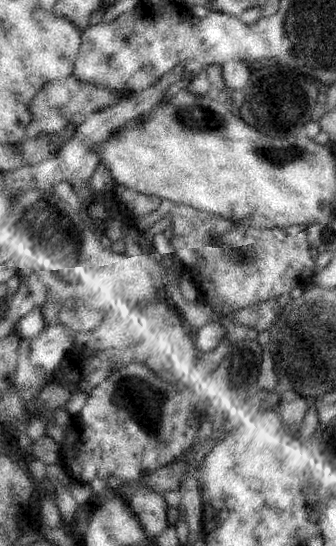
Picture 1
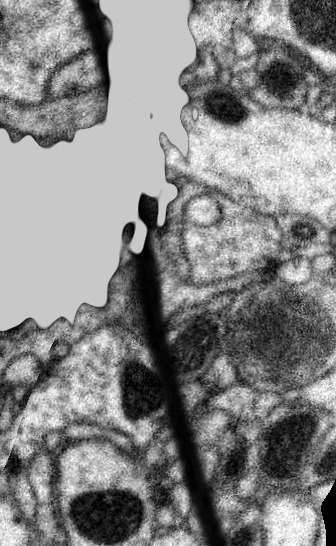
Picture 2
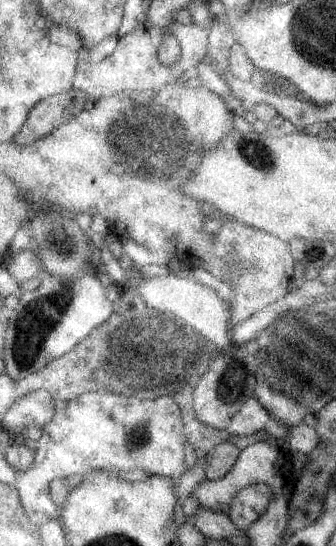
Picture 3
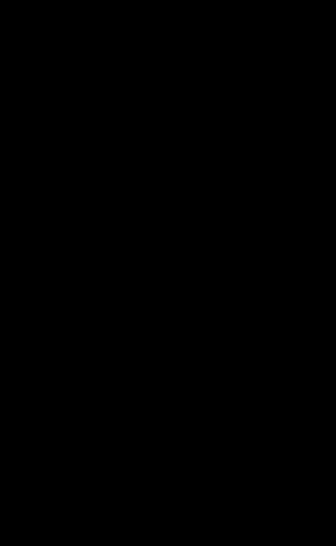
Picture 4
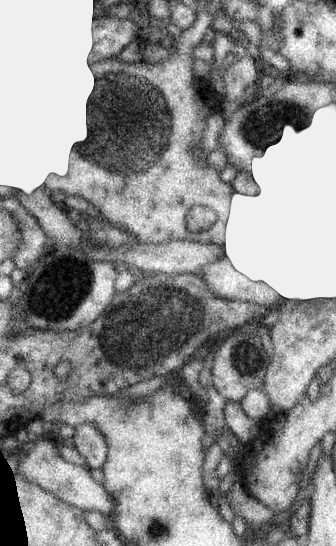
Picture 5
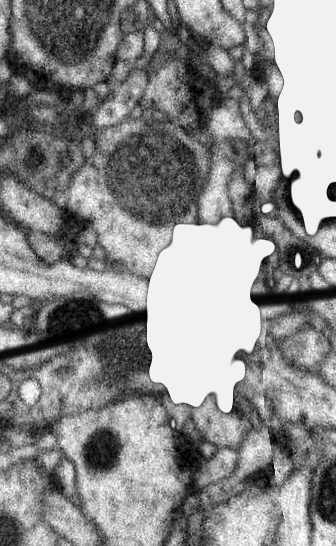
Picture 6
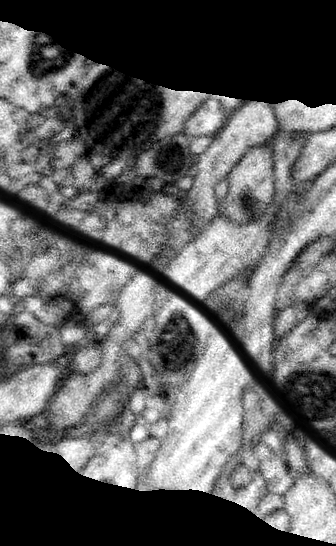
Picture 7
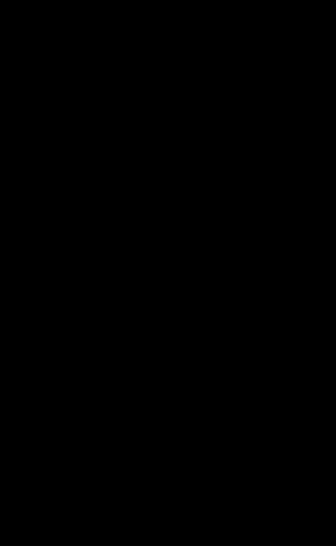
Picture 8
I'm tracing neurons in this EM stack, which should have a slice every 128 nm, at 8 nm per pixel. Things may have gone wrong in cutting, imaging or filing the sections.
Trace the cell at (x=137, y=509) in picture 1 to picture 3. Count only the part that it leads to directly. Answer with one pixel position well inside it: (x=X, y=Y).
(x=101, y=431)

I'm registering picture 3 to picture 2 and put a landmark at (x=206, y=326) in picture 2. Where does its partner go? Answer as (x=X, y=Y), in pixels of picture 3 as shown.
(x=241, y=359)

